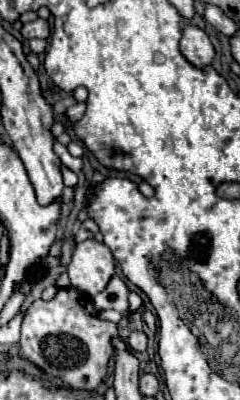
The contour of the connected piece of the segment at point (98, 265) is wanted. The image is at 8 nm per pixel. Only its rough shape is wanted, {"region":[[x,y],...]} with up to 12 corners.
{"region":[[94,238],[76,244],[70,284],[96,296],[116,264],[108,246]]}

